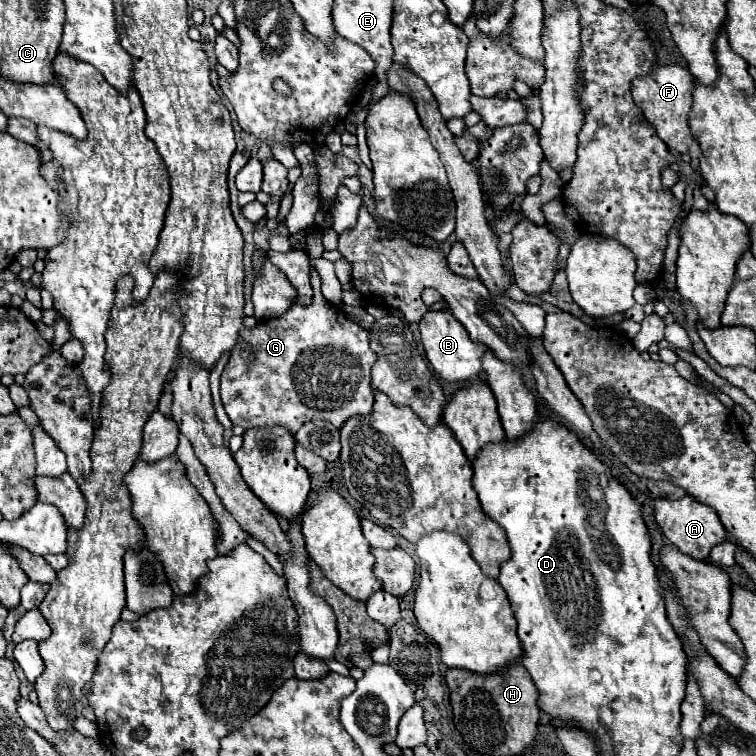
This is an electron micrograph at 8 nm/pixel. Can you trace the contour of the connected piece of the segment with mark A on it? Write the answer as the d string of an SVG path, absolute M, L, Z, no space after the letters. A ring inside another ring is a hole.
M684 496L680 500L656 498L654 500L654 518L660 528L660 534L668 542L672 542L682 554L692 556L696 560L706 560L712 546L726 540L726 530L724 530L722 522L718 520L718 514L710 506L698 502L696 498L690 498L690 496Z

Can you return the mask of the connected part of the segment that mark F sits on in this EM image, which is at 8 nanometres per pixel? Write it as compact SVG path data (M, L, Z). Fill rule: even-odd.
M660 66L648 78L638 78L632 82L632 96L636 106L642 110L646 122L656 130L656 134L666 142L666 146L682 156L688 156L692 148L696 150L696 142L690 136L688 112L692 104L692 88L694 76L682 66Z

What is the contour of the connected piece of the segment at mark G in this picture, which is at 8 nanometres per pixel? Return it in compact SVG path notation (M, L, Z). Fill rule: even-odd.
M314 268L311 269L310 281L313 289L310 306L290 306L282 316L258 322L252 330L244 328L240 332L240 342L236 350L232 350L220 378L222 404L232 424L242 428L284 426L296 434L302 424L312 420L332 422L336 428L342 428L348 418L372 412L374 392L370 386L370 368L376 362L376 354L370 348L368 332L324 300L321 279ZM244 350L252 350L252 356L244 358Z

